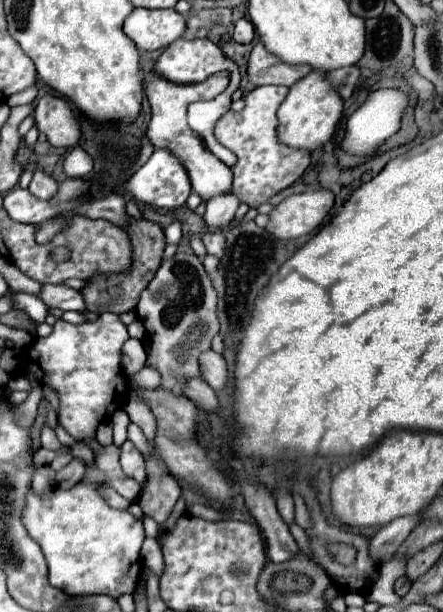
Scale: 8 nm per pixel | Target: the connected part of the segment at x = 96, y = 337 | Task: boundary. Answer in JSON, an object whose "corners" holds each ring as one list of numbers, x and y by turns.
{"corners":[[101,313,97,321,79,325,59,319,49,337,39,337,31,345,31,363,23,361,23,371,31,373,37,381,51,385,59,393,61,425,75,439,89,439,95,453,101,449,93,439,97,425,107,419,109,411,117,411,125,403,127,379,121,371,121,347,127,339,127,327,115,313]]}

